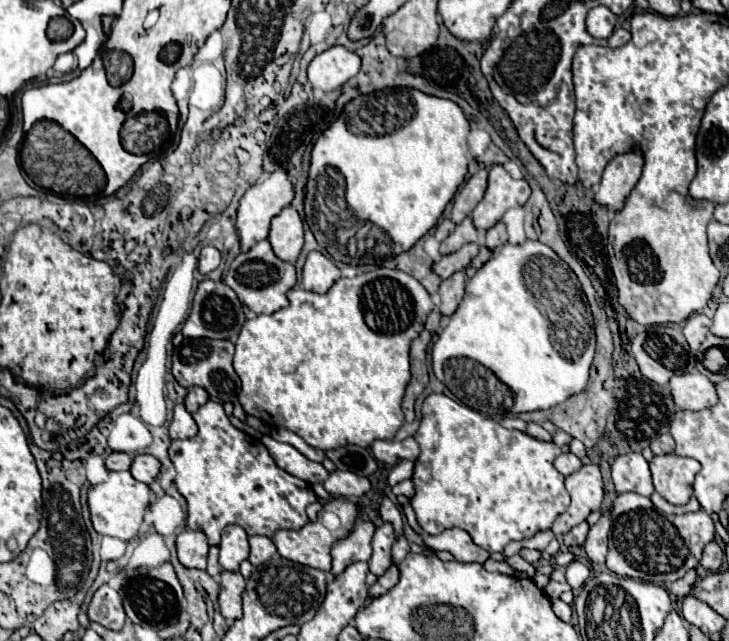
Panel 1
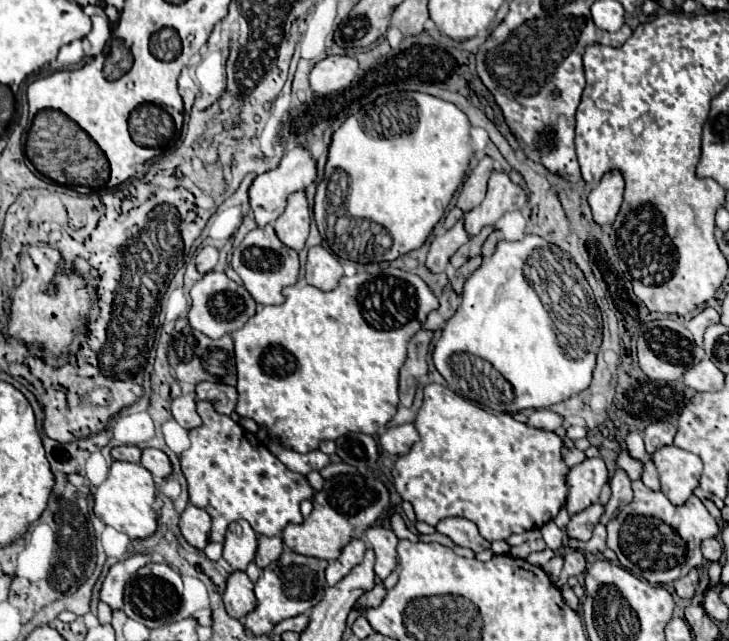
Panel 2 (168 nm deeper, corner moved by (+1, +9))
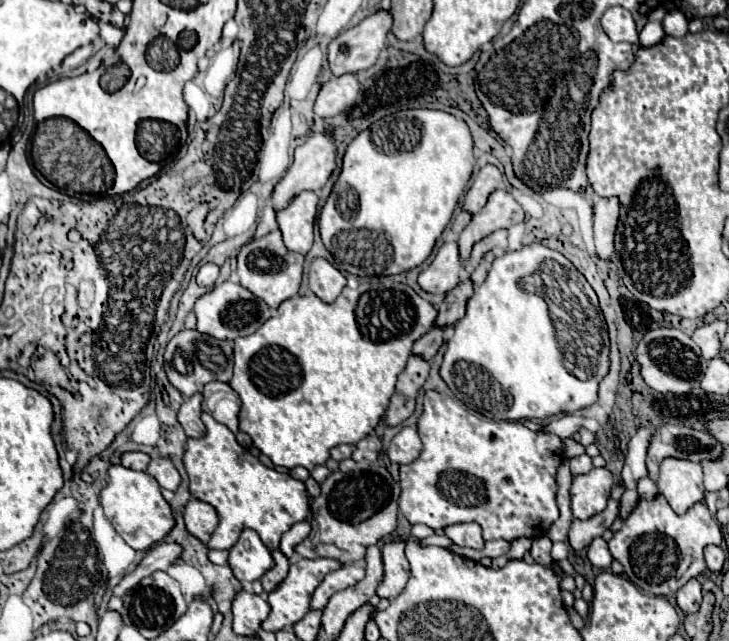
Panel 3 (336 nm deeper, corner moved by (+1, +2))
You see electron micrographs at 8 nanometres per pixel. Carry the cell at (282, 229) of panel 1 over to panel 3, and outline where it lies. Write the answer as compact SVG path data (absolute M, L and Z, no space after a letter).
M301 192L277 212L277 222L283 232L283 242L289 250L307 254L313 246L315 216L317 216L319 198L315 192Z

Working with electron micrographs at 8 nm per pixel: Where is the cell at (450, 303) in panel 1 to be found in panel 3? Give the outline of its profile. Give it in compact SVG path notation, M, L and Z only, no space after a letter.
M431 328L425 336L421 336L415 344L413 344L413 354L421 356L425 362L431 362L433 356L437 354L437 350L443 344L443 328Z

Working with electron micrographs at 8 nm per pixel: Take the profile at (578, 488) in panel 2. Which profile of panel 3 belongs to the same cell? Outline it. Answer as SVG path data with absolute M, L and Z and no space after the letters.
M593 468L589 474L573 478L571 510L579 520L587 520L605 510L611 496L613 476L607 468Z

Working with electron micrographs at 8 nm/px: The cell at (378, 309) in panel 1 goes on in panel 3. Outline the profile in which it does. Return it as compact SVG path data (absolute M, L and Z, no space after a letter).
M389 276L369 278L367 282L361 282L359 288L355 288L355 290L353 288L345 288L341 292L341 296L333 304L321 302L315 294L293 296L291 300L285 300L277 308L277 314L271 316L257 332L253 332L251 336L243 336L243 338L235 340L233 378L229 380L229 386L241 398L239 430L249 434L253 444L255 444L255 448L259 448L261 454L269 456L275 466L283 466L283 468L289 468L289 470L295 468L295 466L303 466L303 468L307 468L311 472L317 464L325 464L327 462L327 454L329 454L331 448L335 448L339 444L357 444L361 438L365 438L367 434L371 434L375 430L375 426L379 424L379 420L383 418L383 414L387 410L391 392L395 390L395 380L397 380L399 372L405 368L407 358L411 356L413 342L433 328L435 318L437 318L437 310L427 300L423 300L419 294L415 294L415 290L409 288L407 284L393 282Z

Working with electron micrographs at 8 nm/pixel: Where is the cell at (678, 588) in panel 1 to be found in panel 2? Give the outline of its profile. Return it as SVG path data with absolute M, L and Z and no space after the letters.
M691 569L685 577L681 577L681 579L677 579L677 581L673 583L677 595L683 597L683 599L691 599L691 597L695 595L695 591L697 591L697 585L699 585L697 569Z

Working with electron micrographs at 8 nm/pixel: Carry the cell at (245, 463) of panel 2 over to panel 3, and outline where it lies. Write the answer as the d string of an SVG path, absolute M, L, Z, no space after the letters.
M205 412L201 420L207 434L203 438L187 440L183 464L189 474L191 494L203 502L209 502L219 512L221 522L207 546L215 550L229 550L235 546L241 530L251 528L259 532L267 548L277 550L281 534L309 516L309 494L305 484L289 474L263 466L235 440L235 434L211 414Z

